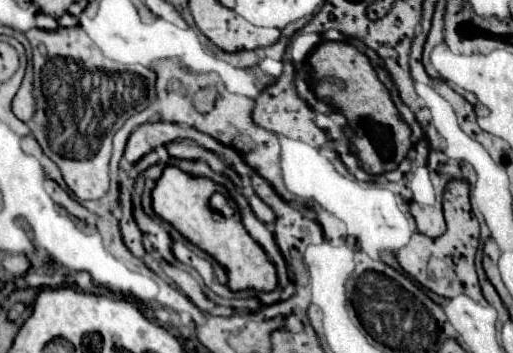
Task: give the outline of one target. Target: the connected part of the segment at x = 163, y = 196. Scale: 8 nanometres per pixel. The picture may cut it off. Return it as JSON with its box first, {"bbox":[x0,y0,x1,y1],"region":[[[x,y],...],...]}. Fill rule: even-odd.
{"bbox":[152,165,278,291],"region":[[[168,165],[152,189],[152,209],[160,219],[168,221],[178,233],[182,233],[182,237],[186,237],[192,245],[212,255],[226,269],[230,291],[246,291],[246,289],[274,291],[278,285],[278,277],[268,255],[244,231],[238,213],[232,217],[232,223],[228,221],[216,223],[212,219],[208,209],[208,199],[212,193],[216,193],[216,183],[212,183],[210,179],[190,177],[178,167]]]}

